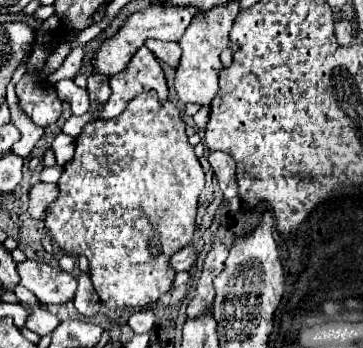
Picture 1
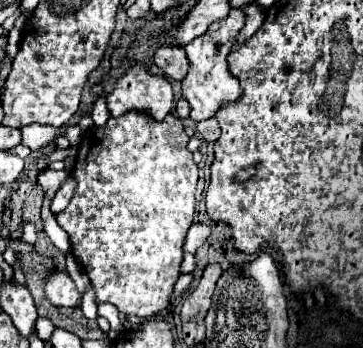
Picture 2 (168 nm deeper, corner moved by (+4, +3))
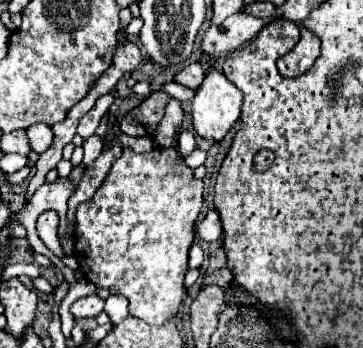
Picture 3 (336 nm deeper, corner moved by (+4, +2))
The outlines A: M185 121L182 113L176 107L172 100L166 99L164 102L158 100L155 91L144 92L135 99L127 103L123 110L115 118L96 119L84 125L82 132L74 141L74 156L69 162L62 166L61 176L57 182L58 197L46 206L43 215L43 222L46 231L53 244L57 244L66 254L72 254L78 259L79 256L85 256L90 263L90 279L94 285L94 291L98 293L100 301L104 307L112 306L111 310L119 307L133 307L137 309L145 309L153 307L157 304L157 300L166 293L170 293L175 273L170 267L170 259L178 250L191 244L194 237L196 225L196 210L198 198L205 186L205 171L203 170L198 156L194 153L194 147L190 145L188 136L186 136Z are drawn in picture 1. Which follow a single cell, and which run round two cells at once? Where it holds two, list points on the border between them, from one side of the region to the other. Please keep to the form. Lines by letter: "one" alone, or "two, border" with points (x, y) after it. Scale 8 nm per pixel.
A: one

